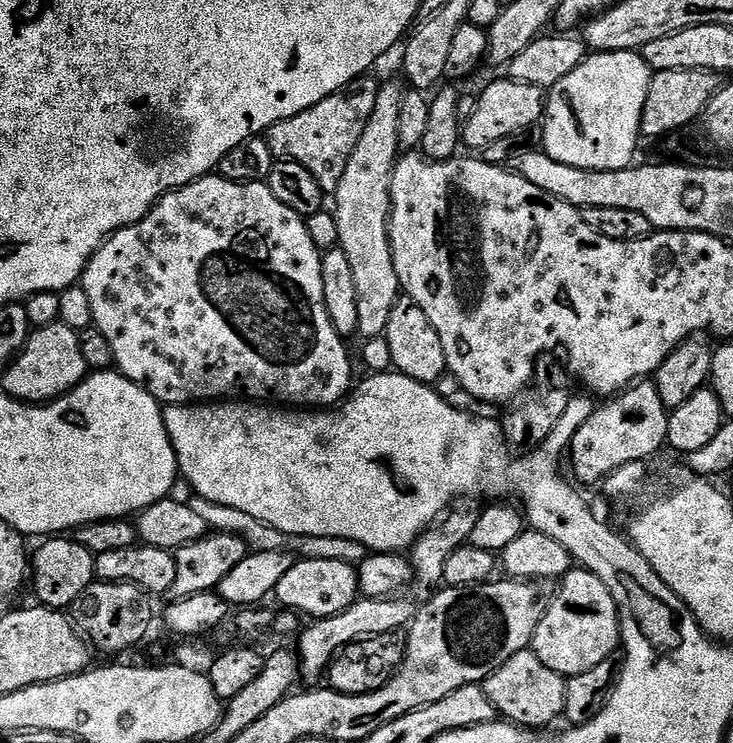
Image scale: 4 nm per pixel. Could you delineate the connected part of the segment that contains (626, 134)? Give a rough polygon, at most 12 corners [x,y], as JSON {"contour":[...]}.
{"contour":[[592,52],[546,96],[542,148],[622,170],[642,140],[652,69]]}

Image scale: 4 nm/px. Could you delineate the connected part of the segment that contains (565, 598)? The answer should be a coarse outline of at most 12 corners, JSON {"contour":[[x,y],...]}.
{"contour":[[585,568],[559,581],[530,645],[562,677],[617,655],[620,611]]}

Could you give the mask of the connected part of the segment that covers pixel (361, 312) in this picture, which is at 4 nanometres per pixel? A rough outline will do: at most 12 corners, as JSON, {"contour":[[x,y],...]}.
{"contour":[[380,84],[334,193],[357,333],[384,335],[402,289],[388,238],[405,89]]}

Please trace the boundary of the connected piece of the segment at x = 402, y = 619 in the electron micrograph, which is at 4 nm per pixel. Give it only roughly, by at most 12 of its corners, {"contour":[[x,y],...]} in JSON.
{"contour":[[404,598],[357,599],[299,633],[298,668],[325,675],[347,644],[412,623]]}

